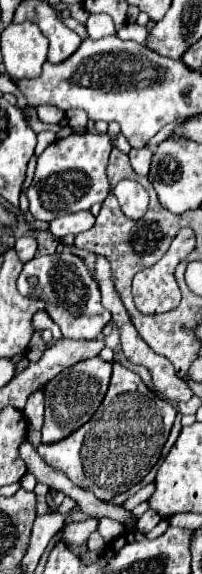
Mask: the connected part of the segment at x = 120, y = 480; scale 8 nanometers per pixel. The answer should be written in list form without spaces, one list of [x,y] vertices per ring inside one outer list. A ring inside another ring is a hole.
[[[113,363],[109,391],[97,413],[69,437],[49,445],[41,443],[37,451],[51,467],[63,471],[75,485],[95,493],[101,501],[109,501],[137,485],[159,461],[175,415],[177,411],[167,401],[159,399],[139,375],[121,363]]]

